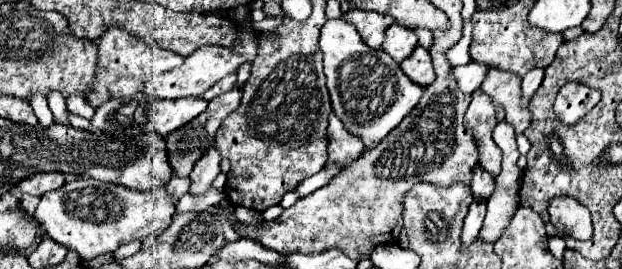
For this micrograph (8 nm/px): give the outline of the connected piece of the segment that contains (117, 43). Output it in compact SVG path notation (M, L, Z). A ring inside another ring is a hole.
M109 26L103 32L101 40L103 42L97 52L99 58L97 58L95 82L91 84L91 92L85 98L93 108L101 106L103 102L107 102L111 98L131 98L131 94L137 94L143 88L143 84L147 82L147 76L157 76L165 70L173 70L175 66L179 66L185 60L183 56L179 56L171 50L143 44L143 40L139 40L137 36L133 36L131 32L127 32L119 26ZM125 62L127 62L127 66L125 66Z

